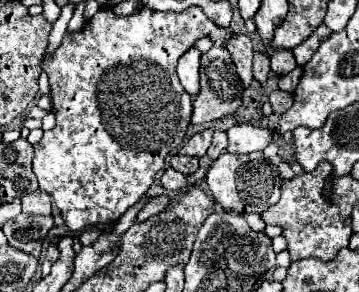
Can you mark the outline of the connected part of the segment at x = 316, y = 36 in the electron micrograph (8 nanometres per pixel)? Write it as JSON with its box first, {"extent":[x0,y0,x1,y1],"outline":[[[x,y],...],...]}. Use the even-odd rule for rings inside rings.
{"extent":[291,24,331,66],"outline":[[[321,24],[321,26],[317,26],[317,30],[303,42],[303,44],[297,44],[291,52],[293,52],[293,56],[295,56],[295,60],[297,60],[297,64],[299,66],[305,66],[309,60],[311,60],[311,56],[315,54],[315,50],[319,48],[319,44],[327,38],[331,34],[331,30],[325,26],[325,24]]]}

